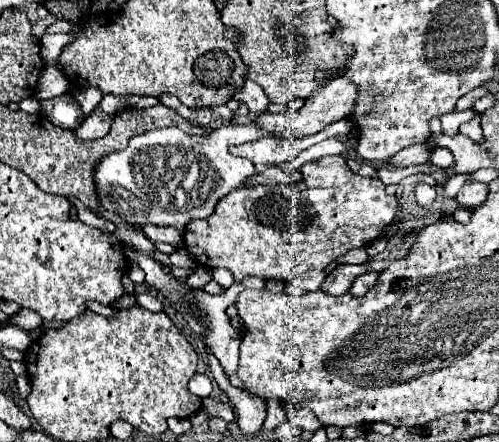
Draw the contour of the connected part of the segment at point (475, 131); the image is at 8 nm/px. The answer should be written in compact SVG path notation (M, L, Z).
M475 115L469 123L463 123L461 127L459 127L459 133L463 133L469 137L469 139L473 139L475 143L483 143L483 129L481 129L481 115Z

